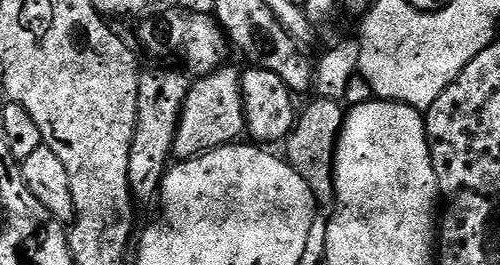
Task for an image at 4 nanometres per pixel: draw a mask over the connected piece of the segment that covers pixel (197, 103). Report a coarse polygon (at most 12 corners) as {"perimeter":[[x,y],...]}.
{"perimeter":[[242,71],[193,80],[175,160],[245,136]]}

